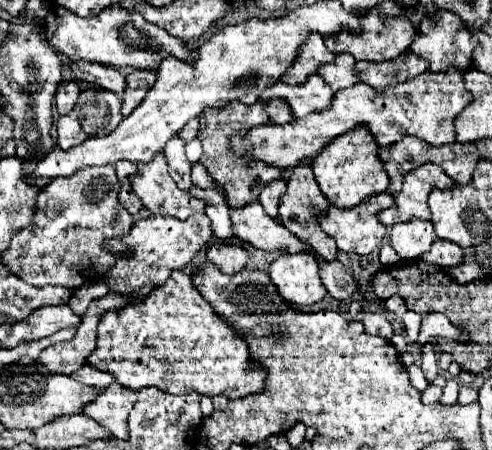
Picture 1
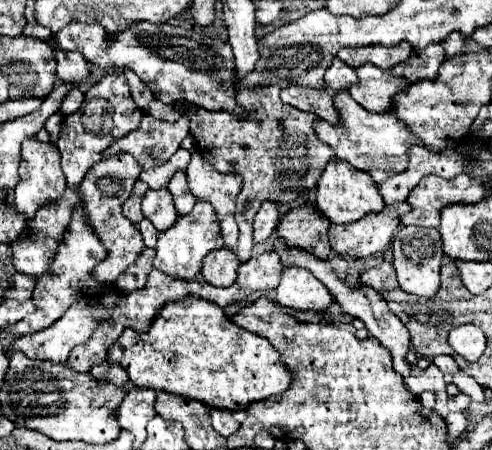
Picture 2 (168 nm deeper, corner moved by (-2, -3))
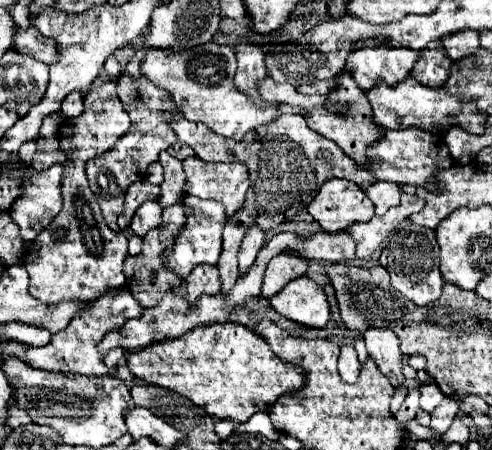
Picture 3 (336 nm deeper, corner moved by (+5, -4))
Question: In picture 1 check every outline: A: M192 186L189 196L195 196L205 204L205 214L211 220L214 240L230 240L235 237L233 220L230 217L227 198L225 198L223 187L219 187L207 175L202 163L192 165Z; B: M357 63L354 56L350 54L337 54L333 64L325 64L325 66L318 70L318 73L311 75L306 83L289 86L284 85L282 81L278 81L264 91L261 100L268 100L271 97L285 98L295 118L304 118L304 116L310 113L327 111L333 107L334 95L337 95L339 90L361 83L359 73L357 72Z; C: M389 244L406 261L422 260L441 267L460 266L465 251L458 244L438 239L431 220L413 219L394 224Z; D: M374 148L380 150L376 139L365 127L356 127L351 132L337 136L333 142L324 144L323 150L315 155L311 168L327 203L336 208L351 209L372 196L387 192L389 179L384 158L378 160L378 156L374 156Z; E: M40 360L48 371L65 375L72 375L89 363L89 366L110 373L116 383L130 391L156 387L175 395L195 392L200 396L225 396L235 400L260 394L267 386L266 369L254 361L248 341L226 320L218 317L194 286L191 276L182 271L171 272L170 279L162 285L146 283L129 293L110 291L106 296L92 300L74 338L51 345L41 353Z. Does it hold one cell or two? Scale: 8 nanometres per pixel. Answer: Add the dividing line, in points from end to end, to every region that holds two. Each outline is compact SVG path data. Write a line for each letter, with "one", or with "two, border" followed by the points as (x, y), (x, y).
A: two, border (192, 185), (203, 188), (216, 188), (223, 192)
B: two, border (316, 73), (327, 83), (337, 92)
C: two, border (439, 239), (432, 244), (429, 251), (421, 259)
D: one
E: two, border (157, 285), (144, 298), (110, 310), (98, 321), (96, 347), (88, 362)

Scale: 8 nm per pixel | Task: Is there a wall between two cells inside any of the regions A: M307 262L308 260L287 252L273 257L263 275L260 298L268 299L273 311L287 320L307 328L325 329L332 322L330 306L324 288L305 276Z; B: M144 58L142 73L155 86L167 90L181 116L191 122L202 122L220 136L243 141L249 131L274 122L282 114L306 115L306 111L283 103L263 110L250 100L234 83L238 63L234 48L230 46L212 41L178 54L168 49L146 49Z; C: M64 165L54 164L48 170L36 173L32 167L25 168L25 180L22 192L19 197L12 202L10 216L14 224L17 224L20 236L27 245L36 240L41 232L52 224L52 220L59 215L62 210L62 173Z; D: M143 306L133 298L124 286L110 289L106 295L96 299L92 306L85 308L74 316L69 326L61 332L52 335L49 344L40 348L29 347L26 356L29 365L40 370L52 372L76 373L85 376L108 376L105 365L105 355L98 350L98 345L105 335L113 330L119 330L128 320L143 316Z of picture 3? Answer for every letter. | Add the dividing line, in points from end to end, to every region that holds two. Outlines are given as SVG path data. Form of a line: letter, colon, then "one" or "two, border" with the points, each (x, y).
A: two, border (304, 275), (291, 279), (268, 299)
B: one
C: one
D: one

